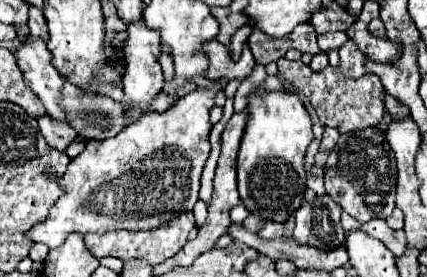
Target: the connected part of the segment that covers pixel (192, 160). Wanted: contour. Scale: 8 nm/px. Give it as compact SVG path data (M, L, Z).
M220 80L212 90L198 88L162 114L144 114L114 138L88 142L86 150L70 162L68 172L60 178L64 196L52 206L48 220L30 230L30 240L58 248L72 232L154 230L166 220L166 208L168 220L174 220L182 210L192 212L198 202L200 174L210 152L208 134L212 124L208 114L214 106L214 94L226 84L226 80Z

